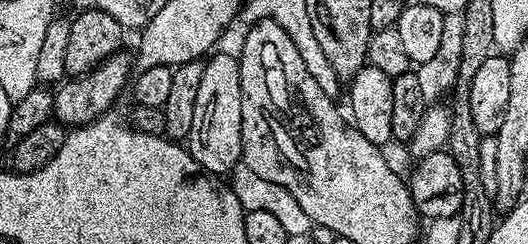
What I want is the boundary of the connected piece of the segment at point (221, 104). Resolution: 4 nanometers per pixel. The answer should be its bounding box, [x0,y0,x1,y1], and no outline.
[185,52,243,175]

